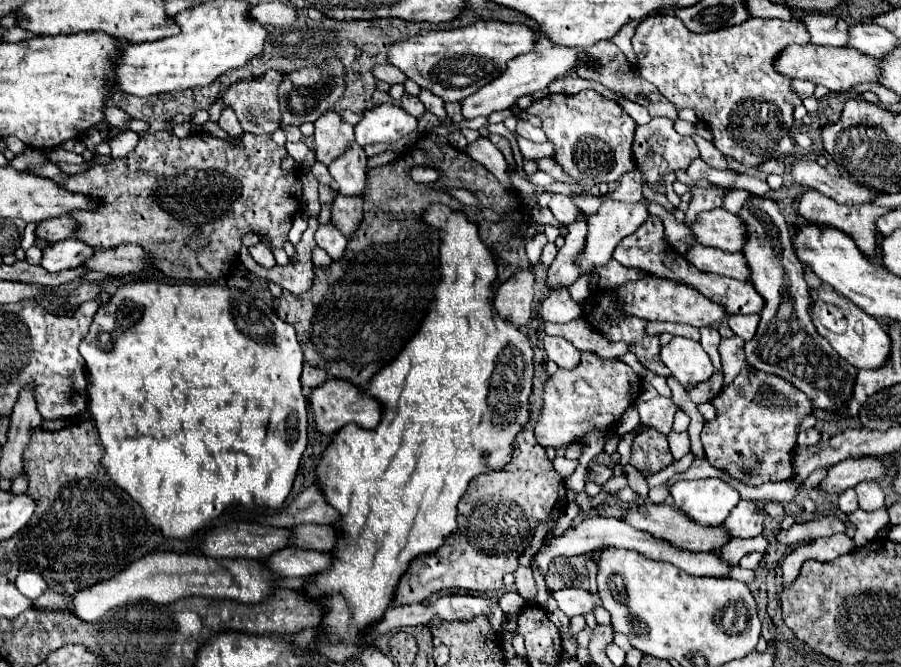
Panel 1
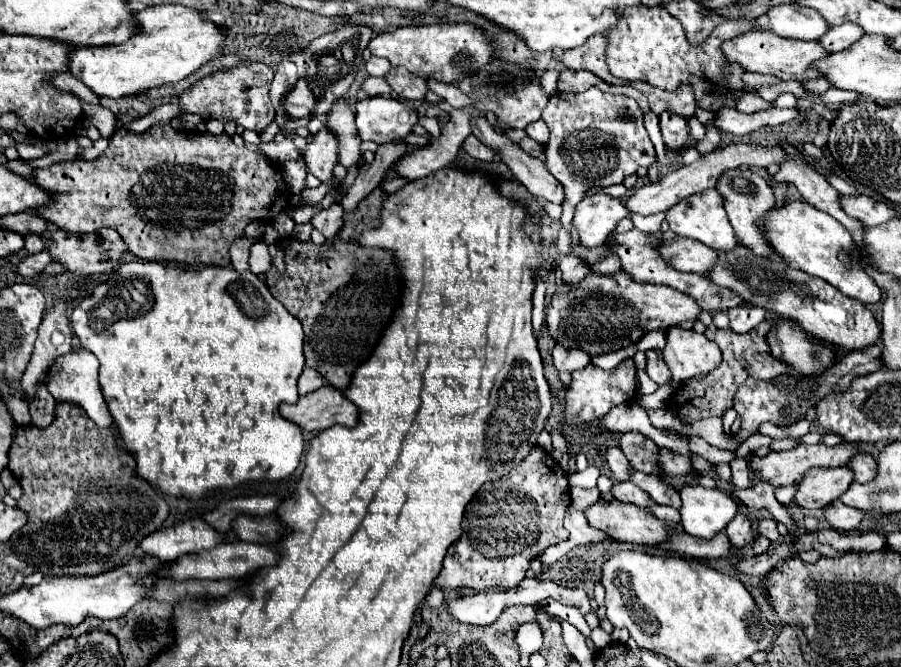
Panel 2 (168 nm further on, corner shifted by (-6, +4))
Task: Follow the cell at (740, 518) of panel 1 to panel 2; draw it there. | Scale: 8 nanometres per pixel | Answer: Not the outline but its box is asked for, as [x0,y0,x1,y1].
[725,515,755,549]

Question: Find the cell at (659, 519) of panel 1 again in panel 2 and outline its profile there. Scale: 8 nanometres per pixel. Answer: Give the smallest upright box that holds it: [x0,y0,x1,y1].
[585,499,667,547]

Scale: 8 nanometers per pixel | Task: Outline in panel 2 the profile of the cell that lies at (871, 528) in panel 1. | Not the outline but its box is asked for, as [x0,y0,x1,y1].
[823,499,863,531]

